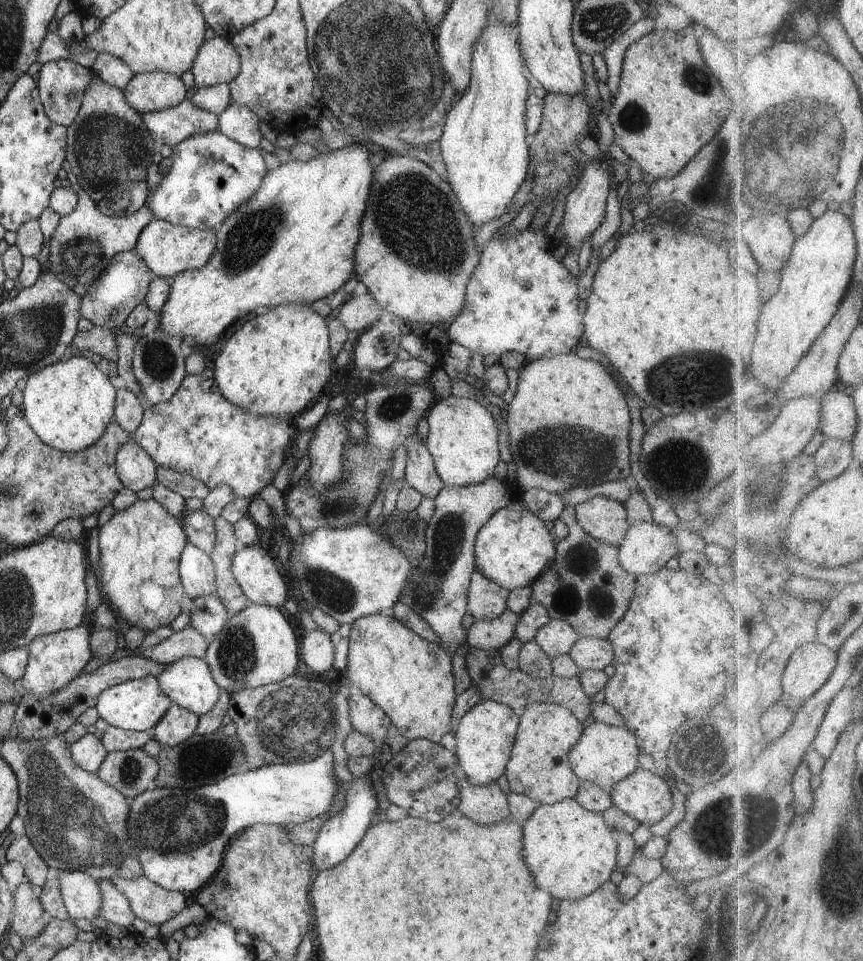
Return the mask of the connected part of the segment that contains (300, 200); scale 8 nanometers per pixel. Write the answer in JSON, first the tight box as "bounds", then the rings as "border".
{"bounds":[158,141,375,346],"border":[[[357,141],[350,146],[326,152],[326,154],[318,153],[316,158],[306,162],[295,159],[287,164],[281,164],[275,170],[268,170],[263,178],[262,186],[215,230],[216,250],[214,250],[208,262],[199,269],[184,270],[173,276],[174,282],[171,282],[168,298],[160,309],[158,328],[172,336],[179,336],[182,340],[186,336],[190,336],[198,346],[212,346],[220,338],[223,338],[223,334],[232,324],[236,324],[238,320],[242,320],[244,316],[248,316],[250,312],[254,312],[260,306],[266,306],[270,309],[290,303],[310,306],[320,299],[329,300],[338,290],[343,289],[344,284],[354,277],[353,256],[357,242],[361,238],[360,223],[368,204],[375,169],[368,163],[368,160],[370,160],[368,150]]]}

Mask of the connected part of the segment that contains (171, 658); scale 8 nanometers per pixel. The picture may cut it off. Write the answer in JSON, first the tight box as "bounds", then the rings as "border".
{"bounds":[146,624,209,665],"border":[[[190,624],[182,631],[172,633],[164,642],[149,648],[146,657],[169,665],[184,657],[203,659],[209,642]]]}

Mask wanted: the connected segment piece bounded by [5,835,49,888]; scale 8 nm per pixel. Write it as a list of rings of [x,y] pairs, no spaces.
[[[26,835],[15,836],[6,849],[5,857],[8,861],[19,862],[28,881],[34,886],[40,888],[48,880],[49,866]]]

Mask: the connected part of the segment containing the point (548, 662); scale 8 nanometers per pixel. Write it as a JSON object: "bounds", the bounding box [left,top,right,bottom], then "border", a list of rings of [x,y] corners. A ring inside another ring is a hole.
{"bounds":[517,640,553,679],"border":[[[531,640],[523,643],[517,668],[532,678],[547,679],[553,675],[552,661],[549,654],[535,640]]]}

